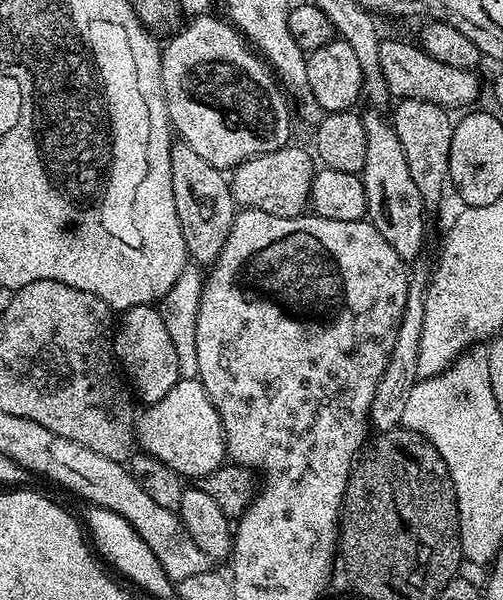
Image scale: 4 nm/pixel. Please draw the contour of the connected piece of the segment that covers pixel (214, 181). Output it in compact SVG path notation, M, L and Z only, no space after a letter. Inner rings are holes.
M178 139L170 146L172 163L172 195L176 203L176 215L184 235L186 252L191 262L199 266L209 266L220 255L236 212L234 192L230 190L227 174L221 169L212 167L208 159L200 159L188 143Z

